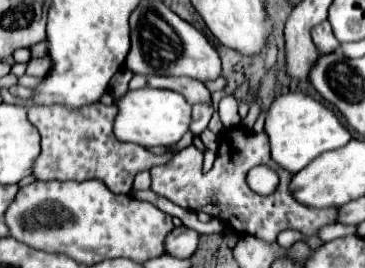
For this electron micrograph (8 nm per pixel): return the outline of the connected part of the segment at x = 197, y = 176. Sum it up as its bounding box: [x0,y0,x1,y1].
[151,126,339,242]

